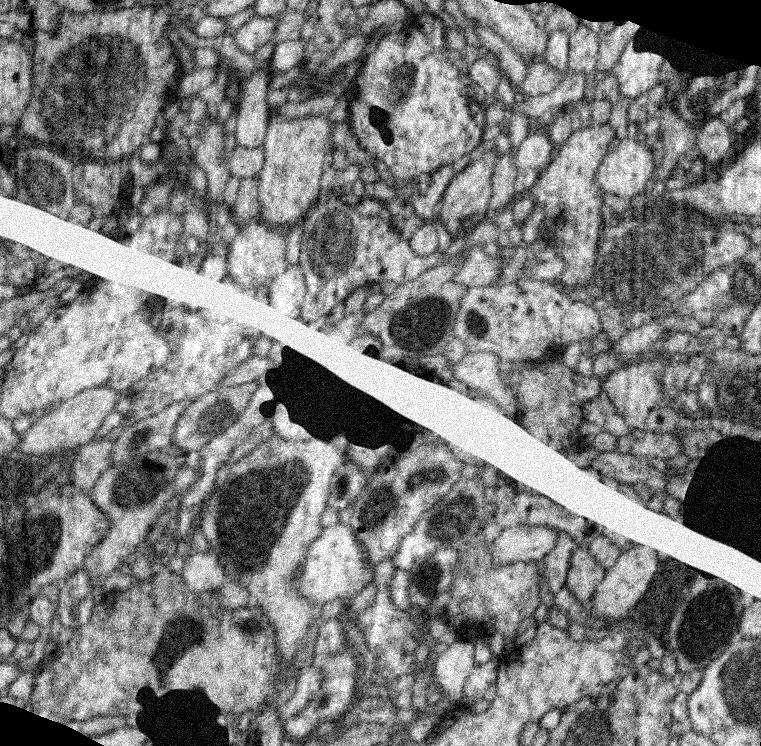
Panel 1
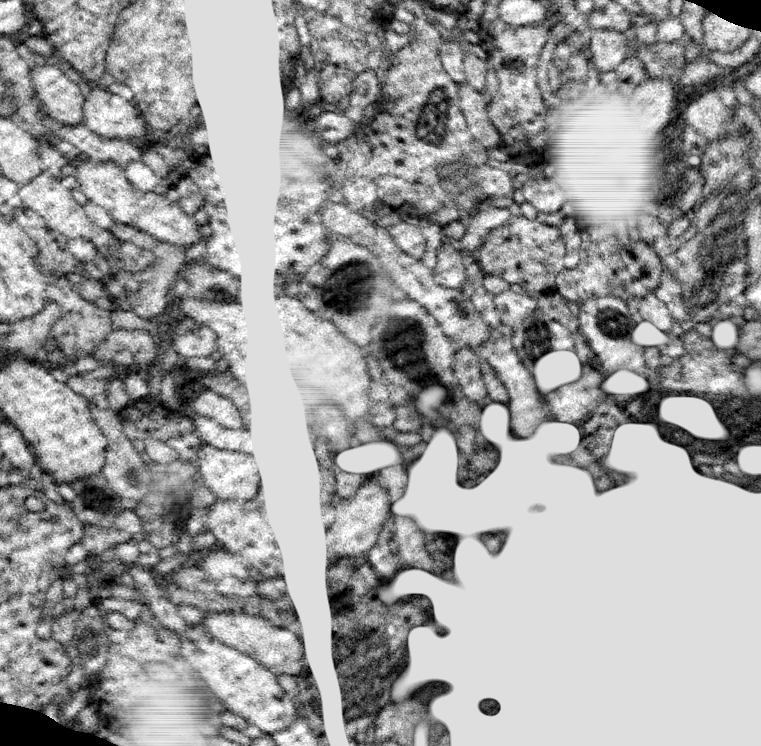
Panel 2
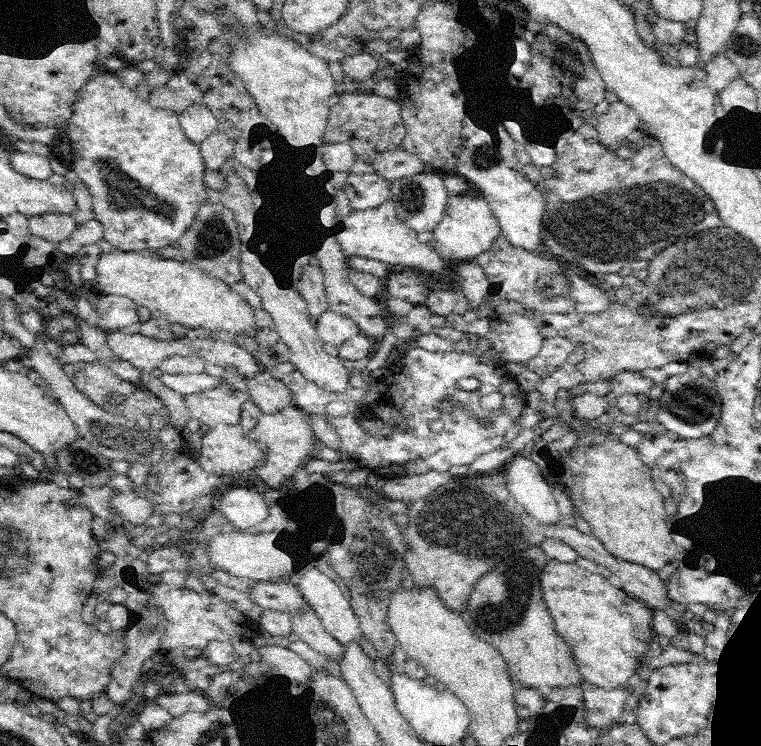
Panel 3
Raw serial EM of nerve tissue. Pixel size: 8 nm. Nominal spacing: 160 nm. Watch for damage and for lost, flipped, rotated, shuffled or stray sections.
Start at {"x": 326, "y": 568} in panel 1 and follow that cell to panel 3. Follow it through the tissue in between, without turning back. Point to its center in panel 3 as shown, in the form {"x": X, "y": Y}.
{"x": 469, "y": 228}

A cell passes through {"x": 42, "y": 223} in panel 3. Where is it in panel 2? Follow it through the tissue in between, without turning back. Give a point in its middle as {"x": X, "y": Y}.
{"x": 56, "y": 204}

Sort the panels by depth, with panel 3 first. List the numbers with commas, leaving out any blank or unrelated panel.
3, 2, 1

